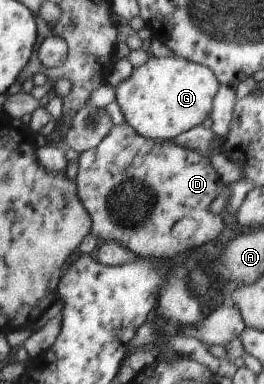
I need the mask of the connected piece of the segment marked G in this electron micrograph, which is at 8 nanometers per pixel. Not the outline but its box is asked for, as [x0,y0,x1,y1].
[115,56,219,140]

